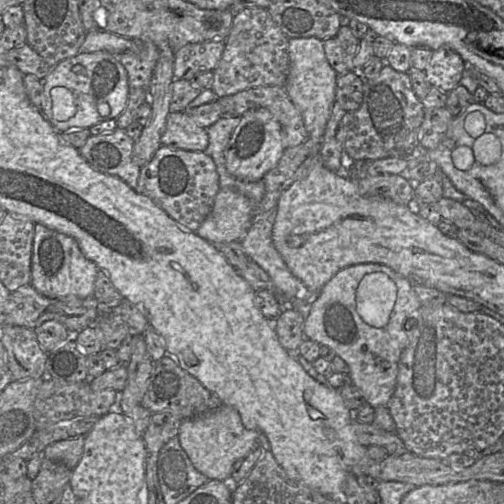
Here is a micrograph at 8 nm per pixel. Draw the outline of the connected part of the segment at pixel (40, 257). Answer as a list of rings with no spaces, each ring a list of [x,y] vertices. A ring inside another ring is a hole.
[[[35,224],[31,258],[31,285],[49,298],[75,296],[87,298],[94,295],[94,283],[99,268],[81,252],[70,236]]]

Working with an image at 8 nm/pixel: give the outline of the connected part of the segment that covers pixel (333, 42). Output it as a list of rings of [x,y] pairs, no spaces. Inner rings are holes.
[[[341,26],[336,35],[323,41],[324,51],[330,66],[338,75],[354,70],[354,57],[357,54],[360,39],[349,26]]]

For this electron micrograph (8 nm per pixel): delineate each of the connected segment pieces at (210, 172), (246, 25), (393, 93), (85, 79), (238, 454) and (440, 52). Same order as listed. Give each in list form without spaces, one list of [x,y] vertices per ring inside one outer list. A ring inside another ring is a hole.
[[[161,145],[151,160],[141,167],[134,190],[150,198],[181,227],[197,233],[210,213],[220,189],[215,163],[204,151],[188,151]]]
[[[245,8],[234,12],[222,57],[213,70],[211,89],[221,98],[263,86],[285,86],[289,73],[289,38],[267,9]]]
[[[386,64],[373,79],[364,80],[363,101],[353,112],[346,112],[345,152],[355,161],[391,157],[412,157],[420,148],[425,108],[412,89],[410,75]]]
[[[97,51],[93,53],[81,52],[74,57],[65,59],[52,67],[51,71],[42,82],[43,95],[40,111],[54,129],[60,133],[73,129],[89,129],[101,122],[118,118],[126,107],[130,93],[128,75],[124,66],[116,55],[106,51]],[[101,102],[107,102],[109,104],[111,111],[108,116],[100,116],[98,104]]]
[[[222,404],[215,410],[201,416],[183,419],[178,437],[181,447],[199,472],[209,480],[230,483],[234,464],[250,452],[255,443],[258,442],[260,433],[256,430],[247,430],[237,409]]]
[[[442,47],[432,50],[424,72],[433,87],[449,93],[460,84],[465,69],[466,62],[458,52]]]

